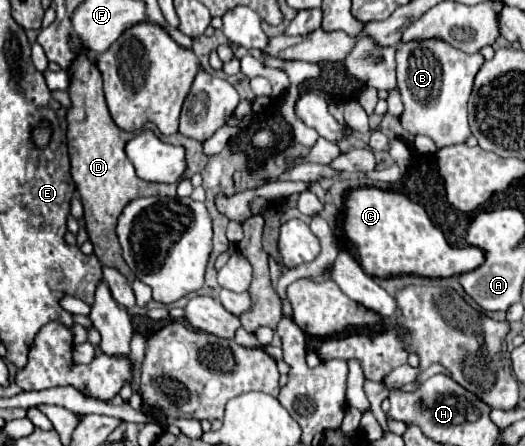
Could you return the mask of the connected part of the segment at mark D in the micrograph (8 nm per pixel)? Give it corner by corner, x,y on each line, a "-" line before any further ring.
80,49
80,55
70,71
70,79
72,83
68,93
72,99
72,107
68,109
68,153
72,161
72,177
84,205
86,231
100,263
118,269
132,283
136,277
122,259
122,249
116,237
116,221
128,201
152,195
174,197
176,189
172,185
146,183
138,179
138,175
134,175
134,169
130,167
130,161
124,153
124,145
134,135
118,129
118,125
112,121
102,93
102,75
86,57
86,49

